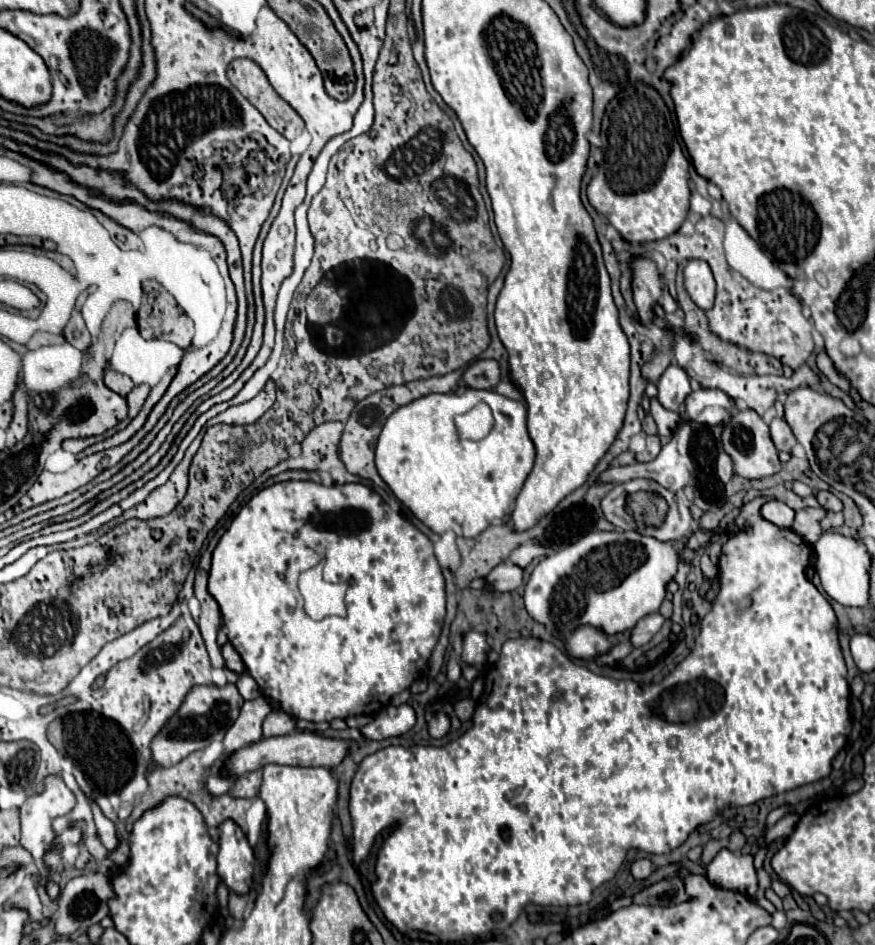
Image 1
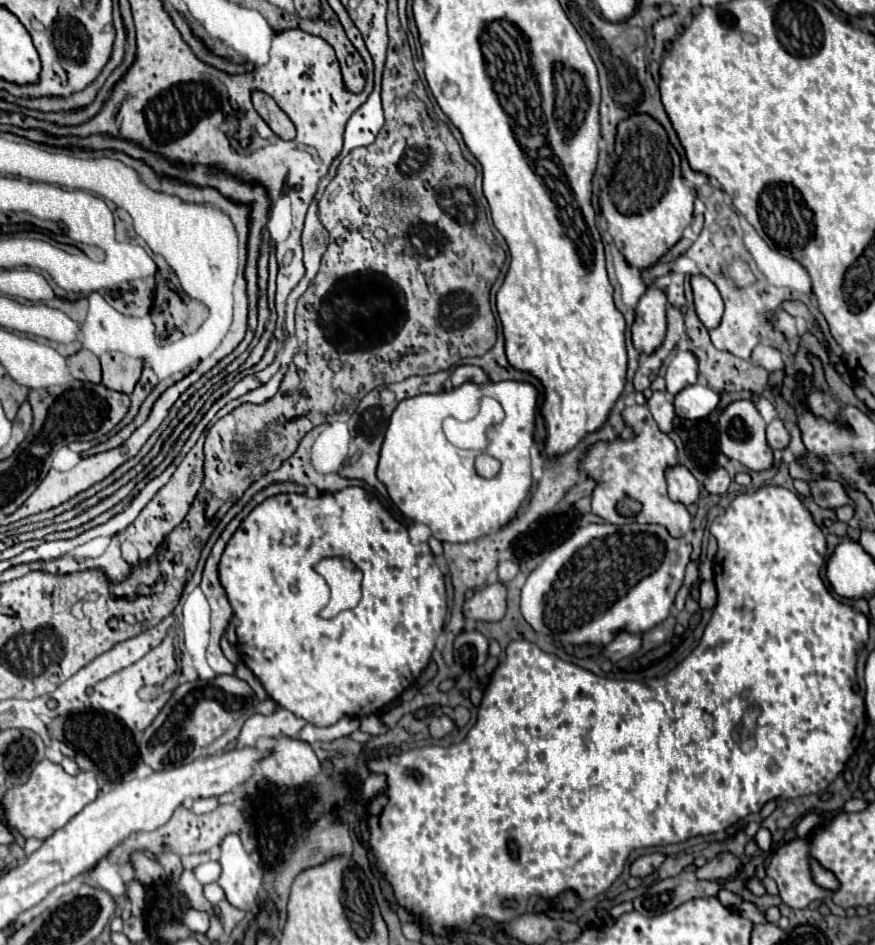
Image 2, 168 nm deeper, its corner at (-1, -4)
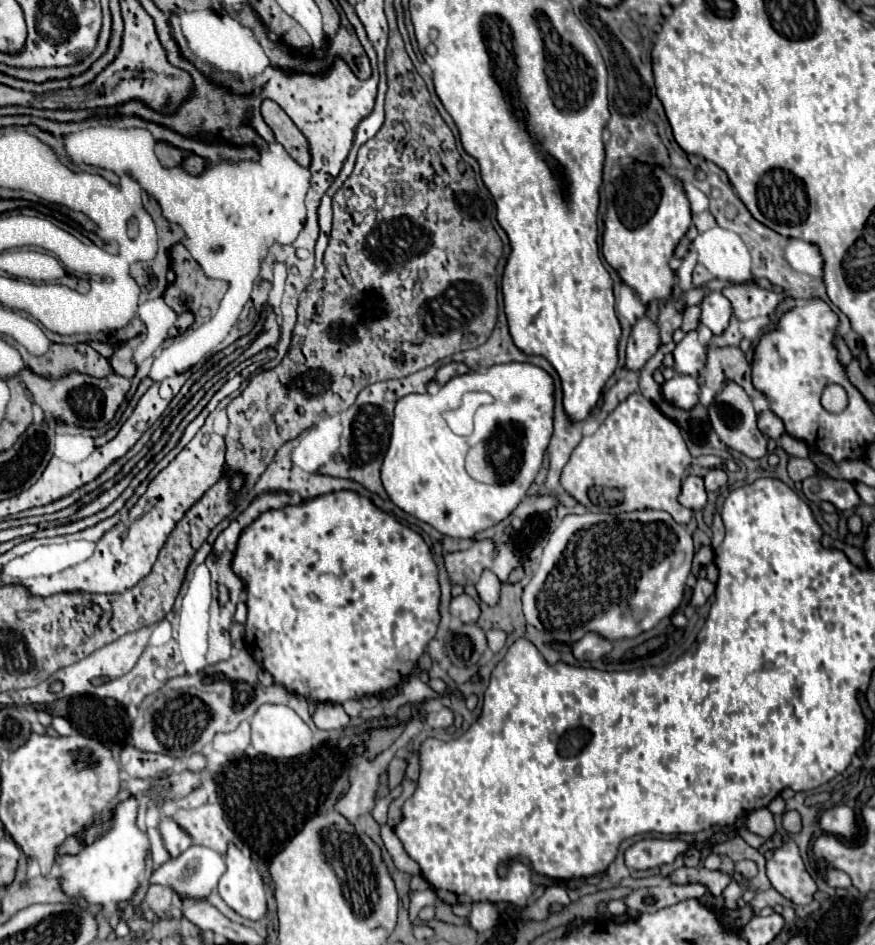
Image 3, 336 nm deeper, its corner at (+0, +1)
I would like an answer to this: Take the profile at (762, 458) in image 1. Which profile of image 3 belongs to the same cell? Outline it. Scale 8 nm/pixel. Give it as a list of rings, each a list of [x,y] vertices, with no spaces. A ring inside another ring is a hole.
[[[725,384],[723,390],[715,396],[707,412],[709,412],[711,428],[717,432],[721,442],[725,442],[729,448],[745,454],[747,458],[761,458],[767,454],[767,440],[757,428],[757,412],[751,404],[751,398],[743,392],[743,388],[739,388],[739,384]]]

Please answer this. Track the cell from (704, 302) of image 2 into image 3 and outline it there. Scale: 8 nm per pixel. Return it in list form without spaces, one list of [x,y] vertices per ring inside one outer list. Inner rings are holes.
[[[709,292],[705,300],[701,302],[701,322],[711,328],[715,336],[723,334],[727,330],[727,324],[733,316],[731,304],[727,304],[727,298],[721,292]]]

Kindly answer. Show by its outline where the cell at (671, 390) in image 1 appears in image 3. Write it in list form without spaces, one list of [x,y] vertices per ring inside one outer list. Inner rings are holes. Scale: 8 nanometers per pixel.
[[[697,330],[687,332],[687,336],[675,346],[673,350],[675,356],[675,370],[679,374],[689,374],[689,376],[699,376],[699,370],[705,366],[707,360],[707,348],[699,344],[697,340]]]

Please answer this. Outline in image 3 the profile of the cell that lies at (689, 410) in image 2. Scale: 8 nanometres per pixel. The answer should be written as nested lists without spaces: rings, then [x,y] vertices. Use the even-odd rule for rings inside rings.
[[[675,374],[671,380],[663,382],[661,392],[669,404],[683,408],[683,410],[691,410],[699,400],[699,396],[697,396],[699,382],[691,376]]]

